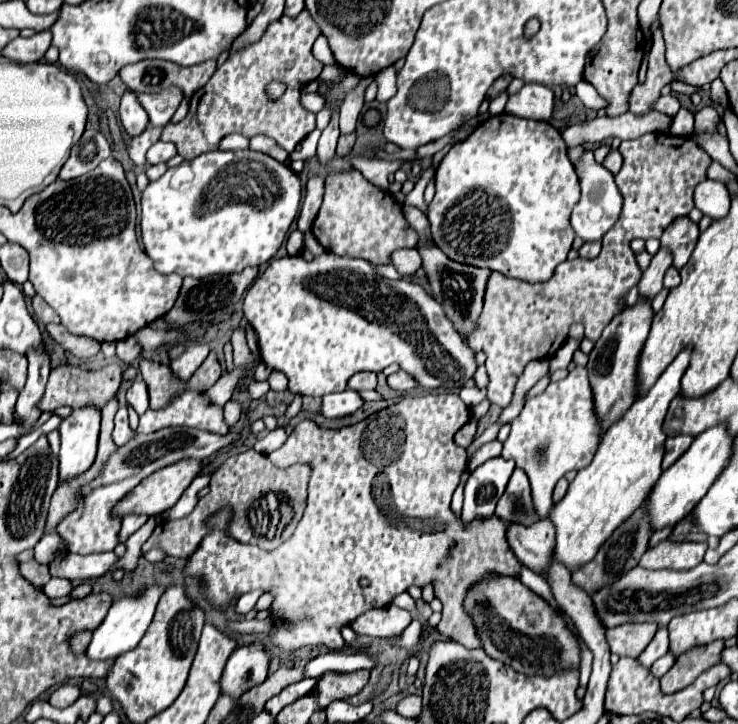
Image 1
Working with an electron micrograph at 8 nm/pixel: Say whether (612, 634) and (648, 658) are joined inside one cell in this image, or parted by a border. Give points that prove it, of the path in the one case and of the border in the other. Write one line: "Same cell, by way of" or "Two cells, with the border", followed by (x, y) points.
Two cells, with the border (638, 659), (640, 654), (644, 652), (648, 644), (654, 639), (659, 627)

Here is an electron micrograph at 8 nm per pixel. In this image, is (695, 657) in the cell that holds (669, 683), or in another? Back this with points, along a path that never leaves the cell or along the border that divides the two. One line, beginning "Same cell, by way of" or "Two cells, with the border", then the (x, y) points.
Same cell, by way of (683, 671)

